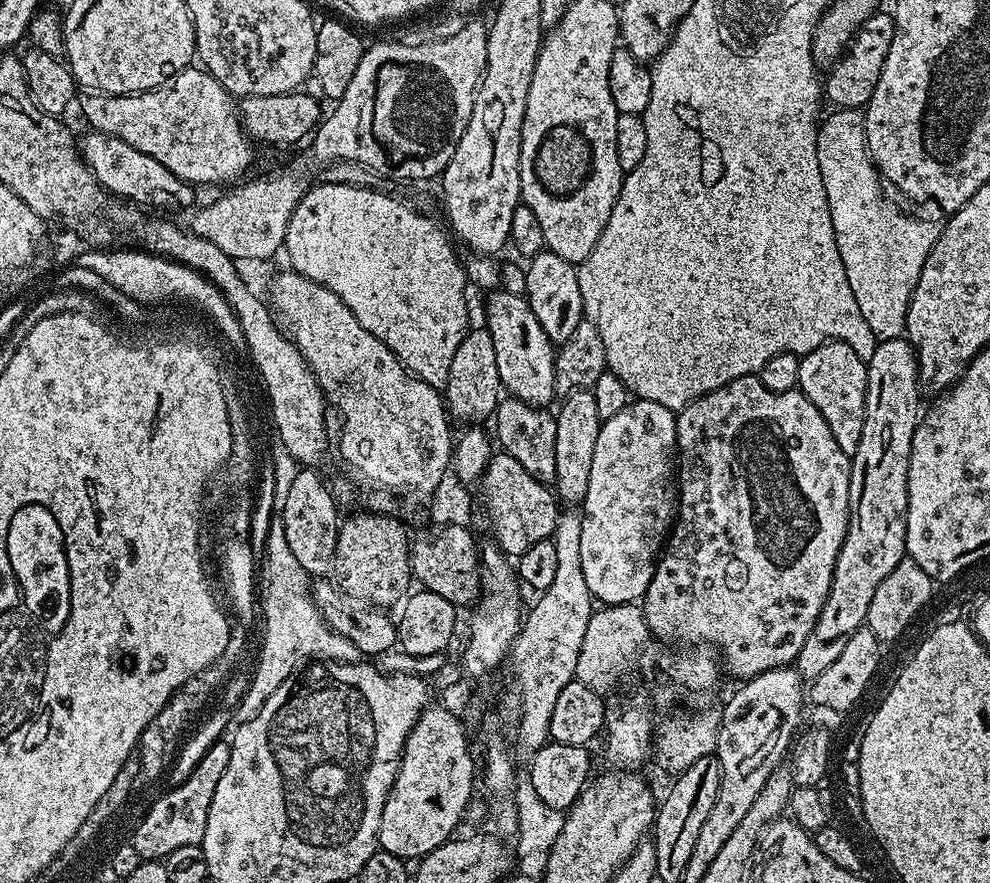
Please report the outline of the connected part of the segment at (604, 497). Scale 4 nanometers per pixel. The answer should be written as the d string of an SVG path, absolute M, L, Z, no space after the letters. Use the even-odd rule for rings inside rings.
M633 399L626 410L614 414L614 418L603 421L600 425L598 442L594 446L594 462L590 465L590 486L586 486L586 498L582 505L582 575L586 578L586 586L590 586L590 594L601 605L631 604L639 601L650 586L650 578L656 569L657 559L666 543L666 537L674 523L678 511L678 492L674 487L674 457L676 451L676 417L666 406L658 406L658 402Z

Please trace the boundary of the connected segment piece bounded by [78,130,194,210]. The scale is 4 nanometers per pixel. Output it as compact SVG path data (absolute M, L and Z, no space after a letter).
M92 130L87 134L89 136L85 140L79 141L80 154L96 181L104 187L105 192L121 201L122 199L133 200L136 204L149 204L152 208L188 210L193 207L193 185L170 174L170 170L166 170L162 162L157 162L155 158L150 158L150 154L142 154L142 150L134 150L134 146L108 136L104 132Z

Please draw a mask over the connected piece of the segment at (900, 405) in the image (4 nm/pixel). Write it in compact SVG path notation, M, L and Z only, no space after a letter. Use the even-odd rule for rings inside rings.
M907 339L881 340L877 343L874 354L866 362L868 381L866 382L866 410L862 438L858 442L858 450L850 458L850 502L848 503L848 529L842 542L842 550L836 559L834 576L830 582L830 592L826 594L826 602L822 606L822 614L818 614L818 622L814 622L814 630L806 638L802 650L798 650L798 658L794 665L801 681L811 682L818 678L835 662L846 647L850 634L865 627L870 602L874 599L874 590L878 590L878 582L898 566L898 562L906 555L904 539L906 538L906 510L908 509L908 459L912 453L912 439L918 423L920 408L920 371L916 365L916 352Z

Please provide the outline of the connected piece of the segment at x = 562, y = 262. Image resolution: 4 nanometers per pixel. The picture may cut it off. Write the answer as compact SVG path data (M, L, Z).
M541 250L527 261L524 296L528 301L530 310L534 310L534 318L538 318L538 326L542 326L542 330L546 330L546 338L550 338L553 345L564 344L566 338L570 338L570 334L574 334L574 329L578 326L578 322L585 319L582 290L578 290L577 265L566 262L566 258L558 258L558 254L553 252Z

